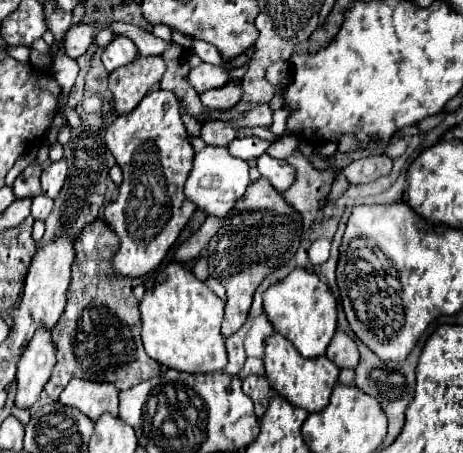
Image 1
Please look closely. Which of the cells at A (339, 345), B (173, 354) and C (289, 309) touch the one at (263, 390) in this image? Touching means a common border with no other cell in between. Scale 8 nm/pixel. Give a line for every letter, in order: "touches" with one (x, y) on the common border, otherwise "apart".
A: apart
B: apart
C: apart

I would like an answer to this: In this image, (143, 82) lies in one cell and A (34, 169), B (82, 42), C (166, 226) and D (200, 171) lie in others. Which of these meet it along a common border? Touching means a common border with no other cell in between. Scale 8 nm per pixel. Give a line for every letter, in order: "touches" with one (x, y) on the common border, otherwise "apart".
A: apart
B: apart
C: touches (134, 108)
D: apart

